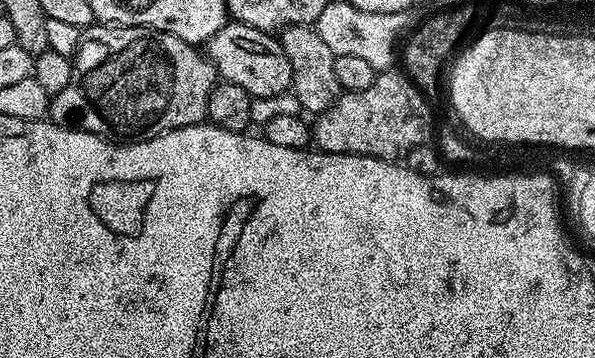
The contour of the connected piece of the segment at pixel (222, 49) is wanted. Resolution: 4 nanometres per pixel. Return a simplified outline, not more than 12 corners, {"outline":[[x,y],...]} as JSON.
{"outline":[[235,20],[206,57],[253,99],[292,89],[279,37]]}

